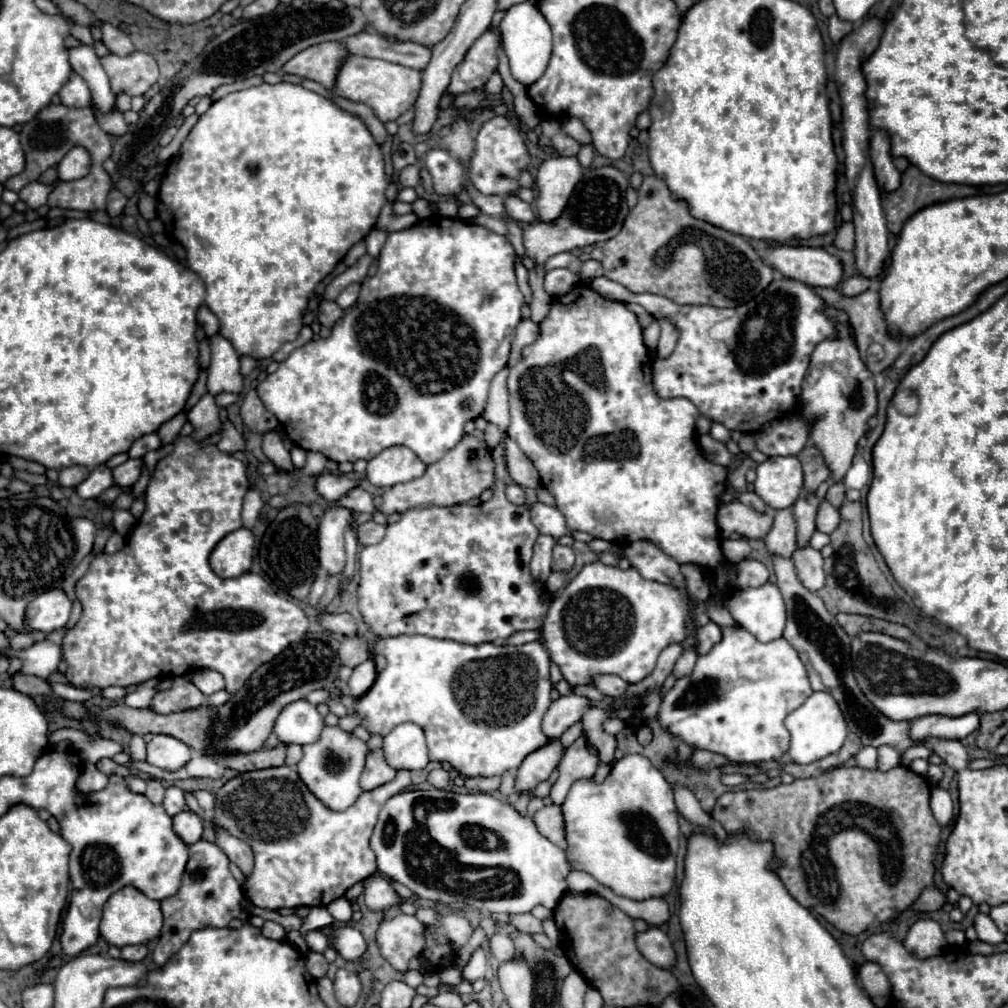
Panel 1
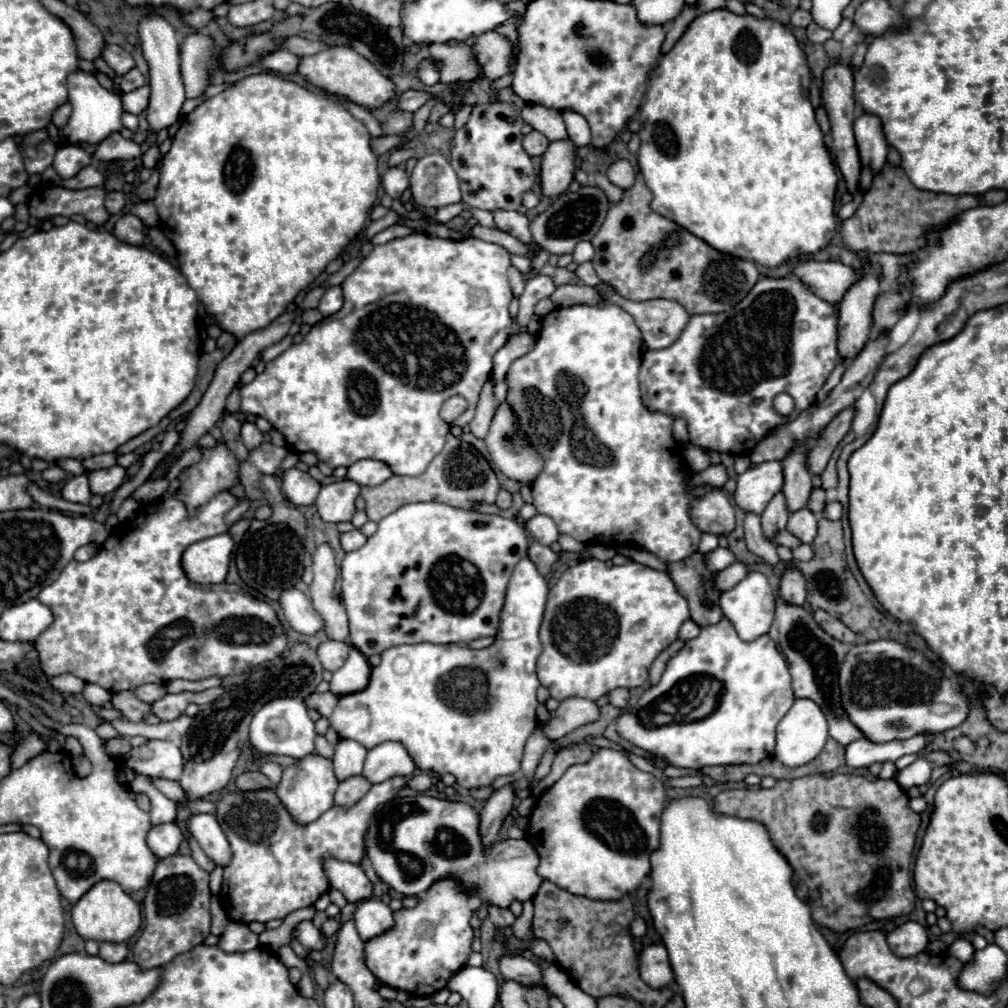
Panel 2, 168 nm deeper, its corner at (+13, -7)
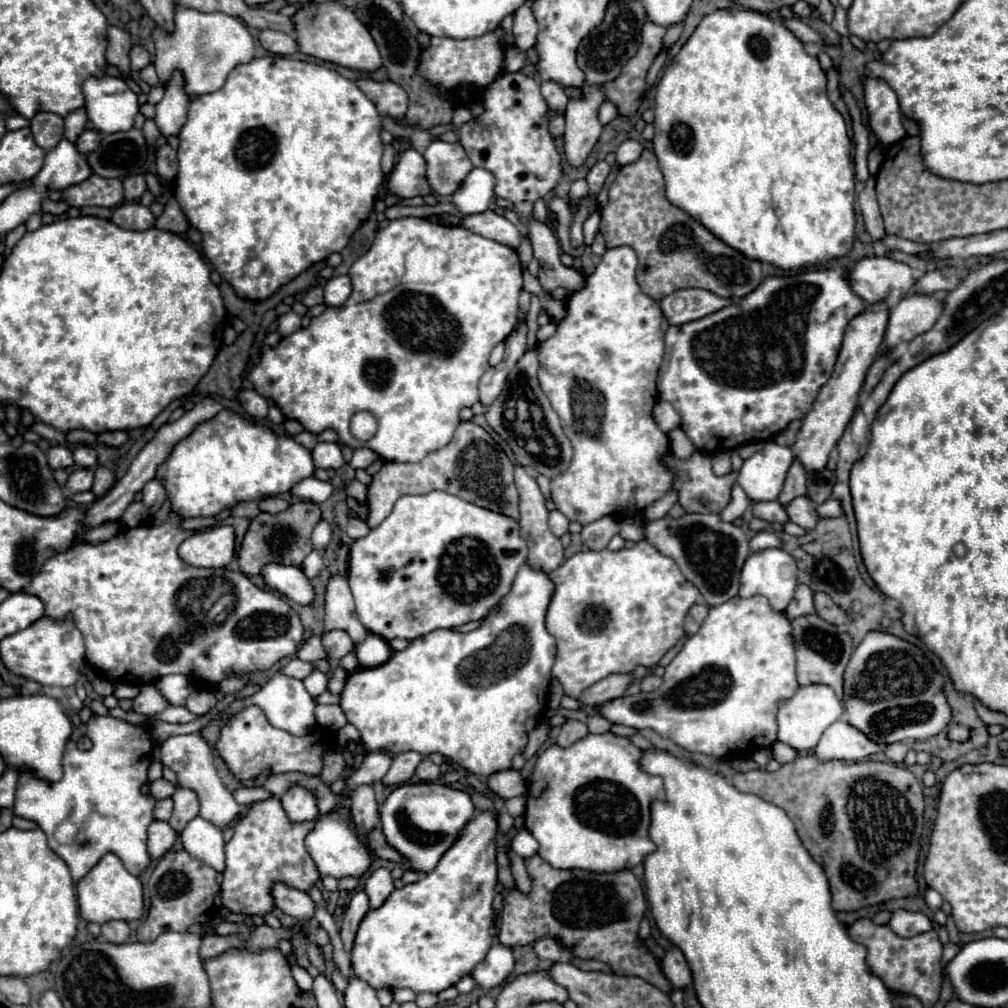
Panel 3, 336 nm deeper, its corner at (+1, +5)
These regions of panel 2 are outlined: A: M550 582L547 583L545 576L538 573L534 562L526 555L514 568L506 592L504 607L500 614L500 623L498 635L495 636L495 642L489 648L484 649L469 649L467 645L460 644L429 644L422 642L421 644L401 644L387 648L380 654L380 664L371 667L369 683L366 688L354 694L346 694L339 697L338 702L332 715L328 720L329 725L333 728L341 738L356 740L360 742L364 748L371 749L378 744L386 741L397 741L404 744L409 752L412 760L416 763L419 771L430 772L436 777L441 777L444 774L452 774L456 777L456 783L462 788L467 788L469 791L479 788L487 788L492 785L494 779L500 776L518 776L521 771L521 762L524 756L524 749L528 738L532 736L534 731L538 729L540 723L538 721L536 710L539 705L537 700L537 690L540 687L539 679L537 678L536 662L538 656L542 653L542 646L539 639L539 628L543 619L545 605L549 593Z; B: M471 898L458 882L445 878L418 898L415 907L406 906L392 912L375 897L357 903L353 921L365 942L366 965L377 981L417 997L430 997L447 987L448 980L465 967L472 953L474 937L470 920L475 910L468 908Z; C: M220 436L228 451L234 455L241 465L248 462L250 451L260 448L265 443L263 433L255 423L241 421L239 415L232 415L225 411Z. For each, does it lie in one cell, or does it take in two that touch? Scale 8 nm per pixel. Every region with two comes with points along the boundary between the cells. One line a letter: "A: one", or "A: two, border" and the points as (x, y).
A: one
B: two, border (393, 912), (394, 925), (365, 943)
C: two, border (243, 421), (240, 428), (240, 436), (243, 445), (249, 451)

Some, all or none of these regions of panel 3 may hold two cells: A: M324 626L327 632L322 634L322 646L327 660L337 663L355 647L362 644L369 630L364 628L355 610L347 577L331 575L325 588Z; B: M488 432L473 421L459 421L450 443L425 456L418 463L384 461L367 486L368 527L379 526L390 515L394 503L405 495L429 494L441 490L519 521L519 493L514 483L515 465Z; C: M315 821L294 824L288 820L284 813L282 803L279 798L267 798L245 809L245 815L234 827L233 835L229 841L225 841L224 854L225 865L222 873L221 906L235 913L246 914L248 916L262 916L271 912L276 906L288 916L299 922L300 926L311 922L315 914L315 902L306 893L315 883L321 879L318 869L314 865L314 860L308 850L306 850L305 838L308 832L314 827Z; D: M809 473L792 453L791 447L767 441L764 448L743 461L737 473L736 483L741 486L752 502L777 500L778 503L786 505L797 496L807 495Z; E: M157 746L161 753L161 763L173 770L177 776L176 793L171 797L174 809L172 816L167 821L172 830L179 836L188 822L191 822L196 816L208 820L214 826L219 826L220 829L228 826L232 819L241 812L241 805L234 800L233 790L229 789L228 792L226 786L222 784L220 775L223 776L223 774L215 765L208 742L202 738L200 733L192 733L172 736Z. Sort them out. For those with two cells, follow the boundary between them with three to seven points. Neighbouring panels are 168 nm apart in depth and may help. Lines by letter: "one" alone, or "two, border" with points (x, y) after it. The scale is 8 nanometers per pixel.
A: two, border (327, 631), (335, 628), (342, 629), (353, 642), (354, 647)
B: one
C: two, border (305, 891), (278, 880), (269, 889), (269, 894), (275, 905)
D: two, border (794, 456), (784, 478), (777, 499)
E: two, border (177, 787), (188, 787), (197, 795), (199, 815)

